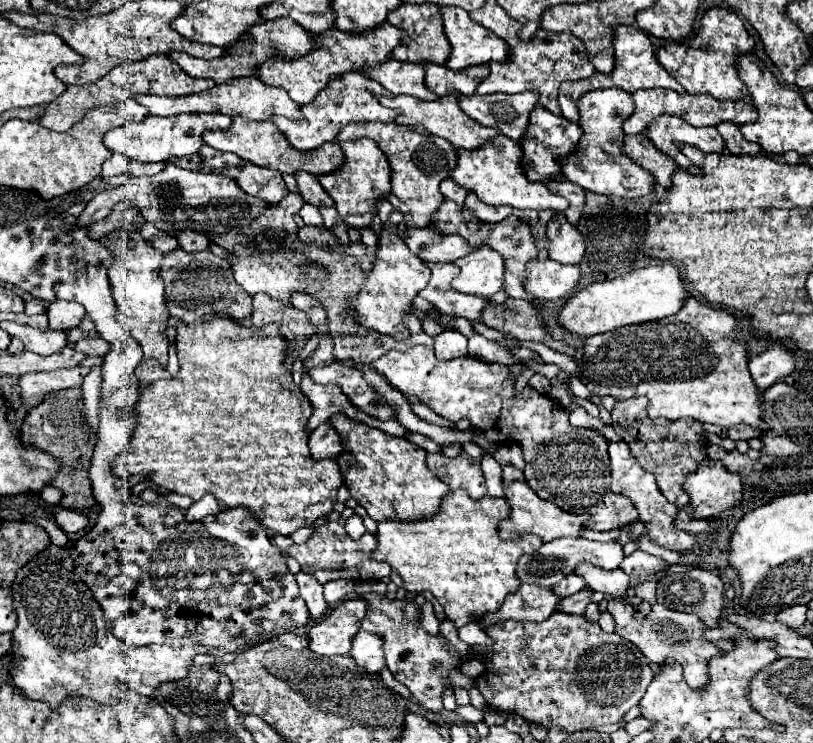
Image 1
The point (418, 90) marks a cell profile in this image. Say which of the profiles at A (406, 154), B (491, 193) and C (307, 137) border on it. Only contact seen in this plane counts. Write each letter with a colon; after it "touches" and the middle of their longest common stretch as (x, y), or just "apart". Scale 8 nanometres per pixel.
A: apart
B: apart
C: touches (376, 81)

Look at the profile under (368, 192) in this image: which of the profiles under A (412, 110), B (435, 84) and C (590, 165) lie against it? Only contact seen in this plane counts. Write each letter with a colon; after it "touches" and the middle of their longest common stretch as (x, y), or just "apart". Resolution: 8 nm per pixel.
A: apart
B: apart
C: apart

